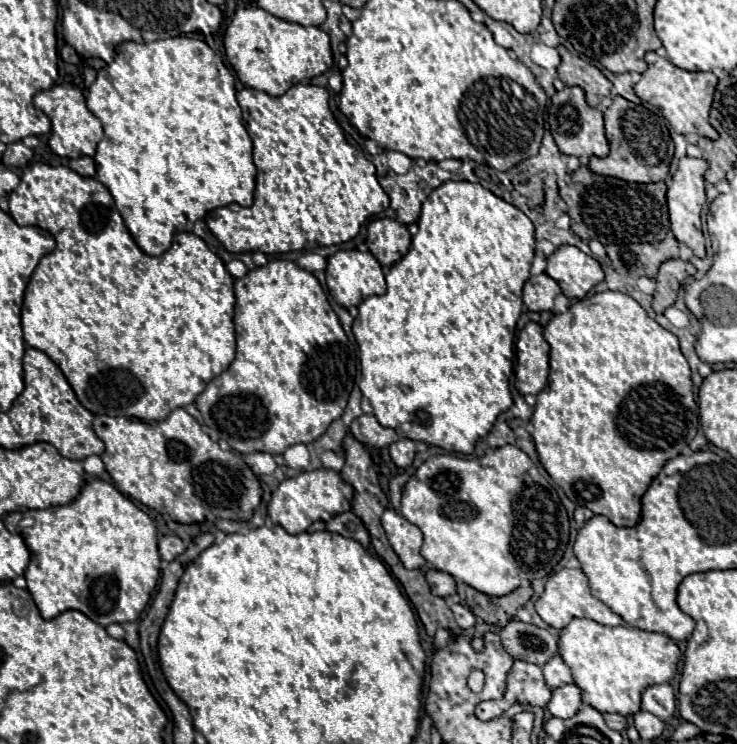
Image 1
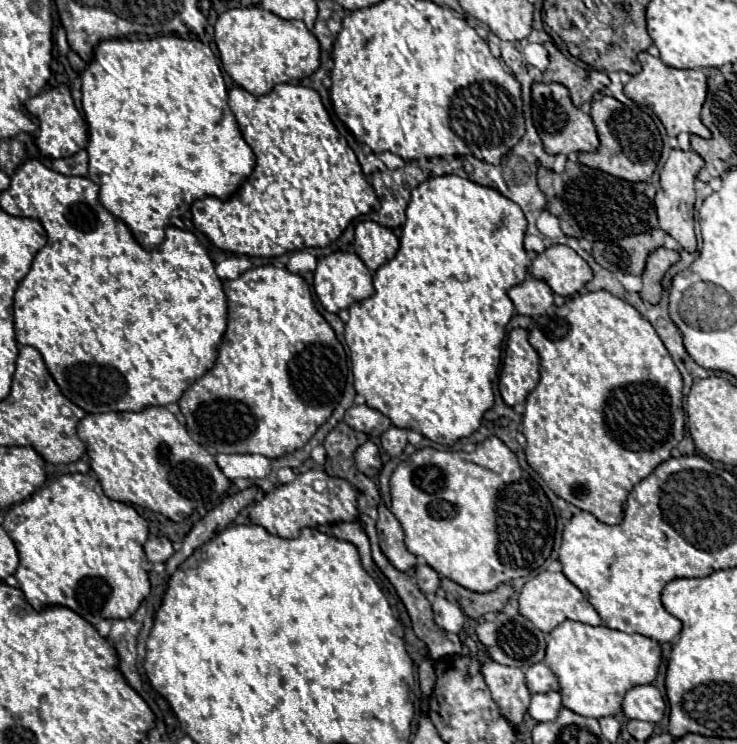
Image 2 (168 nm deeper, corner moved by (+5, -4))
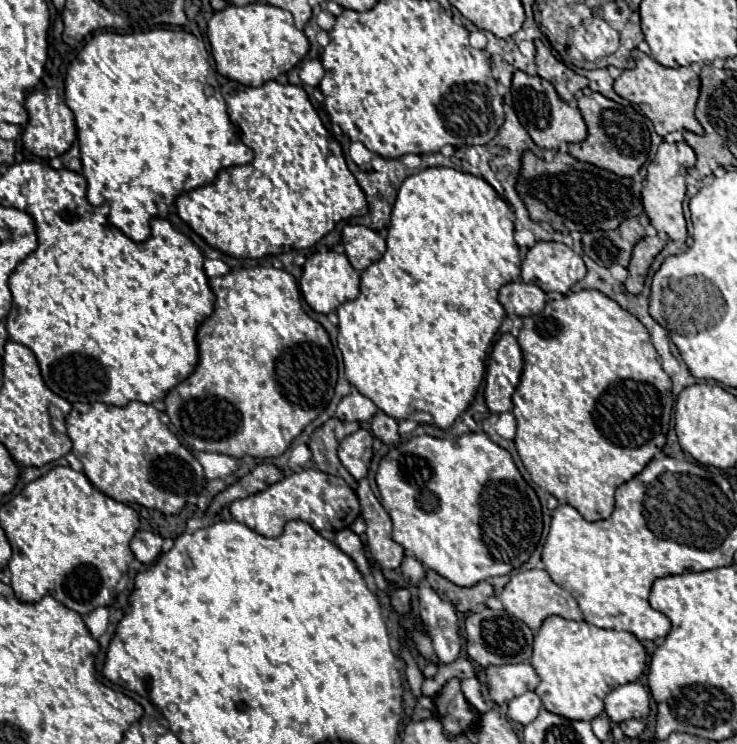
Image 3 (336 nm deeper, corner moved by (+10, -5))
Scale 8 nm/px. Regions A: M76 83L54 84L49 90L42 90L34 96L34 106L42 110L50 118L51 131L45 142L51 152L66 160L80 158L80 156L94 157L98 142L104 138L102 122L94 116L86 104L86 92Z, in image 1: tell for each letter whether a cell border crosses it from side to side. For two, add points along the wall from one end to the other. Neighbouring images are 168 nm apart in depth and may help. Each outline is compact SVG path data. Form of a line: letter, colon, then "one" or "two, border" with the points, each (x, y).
A: one

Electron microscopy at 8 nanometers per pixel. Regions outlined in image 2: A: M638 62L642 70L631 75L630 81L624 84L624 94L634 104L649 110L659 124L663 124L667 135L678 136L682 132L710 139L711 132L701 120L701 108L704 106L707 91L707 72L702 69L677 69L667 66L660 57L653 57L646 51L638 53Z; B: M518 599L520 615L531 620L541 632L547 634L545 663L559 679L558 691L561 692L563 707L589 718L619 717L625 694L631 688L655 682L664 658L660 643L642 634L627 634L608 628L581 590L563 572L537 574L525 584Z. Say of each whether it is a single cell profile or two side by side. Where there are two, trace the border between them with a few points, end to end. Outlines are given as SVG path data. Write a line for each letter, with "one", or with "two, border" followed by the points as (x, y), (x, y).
A: one
B: two, border (604, 625), (590, 625), (582, 621), (564, 619), (547, 634)

